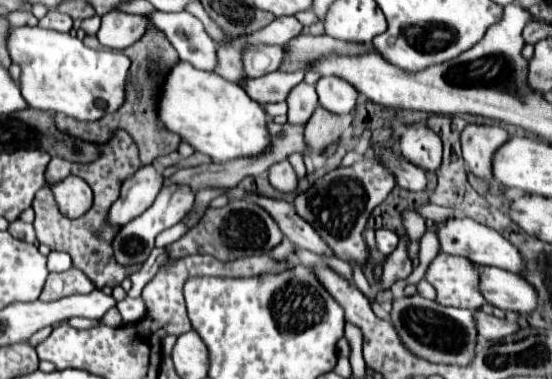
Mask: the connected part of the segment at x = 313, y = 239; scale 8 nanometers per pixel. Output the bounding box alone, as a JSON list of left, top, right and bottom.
[249,196,335,256]

